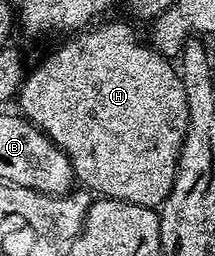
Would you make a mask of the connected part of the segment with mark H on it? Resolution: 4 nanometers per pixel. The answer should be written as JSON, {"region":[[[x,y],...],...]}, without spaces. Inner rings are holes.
{"region":[[[100,23],[93,31],[84,31],[73,39],[65,41],[61,47],[56,47],[36,68],[29,70],[24,76],[24,83],[18,92],[19,114],[28,119],[39,131],[50,139],[66,155],[72,166],[72,174],[80,179],[89,192],[109,199],[130,201],[134,205],[142,205],[153,209],[159,208],[166,201],[170,189],[174,185],[176,166],[180,160],[180,150],[188,128],[188,109],[186,107],[186,92],[182,89],[180,72],[163,55],[157,53],[147,42],[140,43],[136,31],[128,23]]]}

